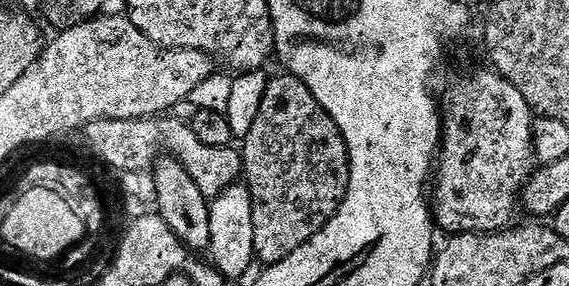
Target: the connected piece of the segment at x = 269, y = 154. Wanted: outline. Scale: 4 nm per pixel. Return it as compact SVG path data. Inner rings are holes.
M284 75L273 77L263 95L263 107L255 118L255 127L243 139L240 146L243 181L253 200L253 226L255 243L253 252L262 266L268 267L287 259L303 243L307 243L337 212L327 209L327 179L339 179L339 183L349 183L349 152L345 140L337 130L336 123L325 114L323 107L311 95L298 77Z

